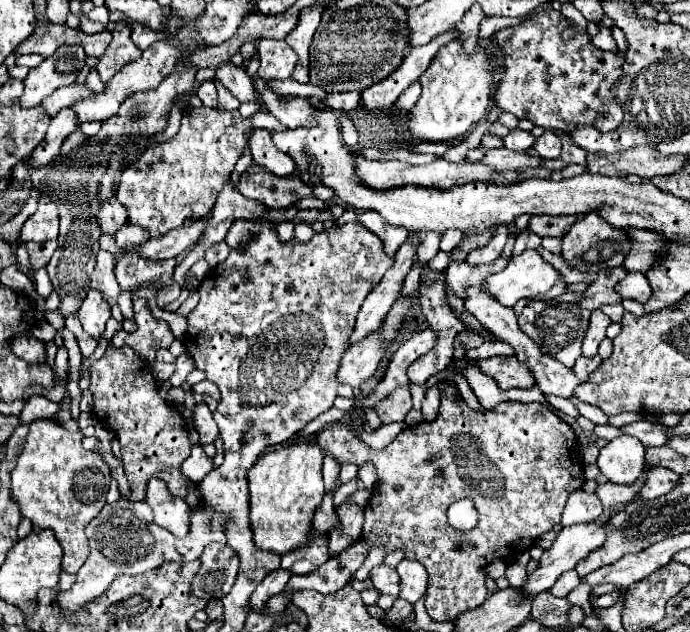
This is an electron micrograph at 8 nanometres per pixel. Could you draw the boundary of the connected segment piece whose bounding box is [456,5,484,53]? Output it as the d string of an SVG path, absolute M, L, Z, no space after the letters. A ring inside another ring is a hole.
M474 5L474 9L468 9L468 15L464 15L464 21L460 21L460 25L456 25L458 41L464 45L466 53L472 53L472 49L476 49L478 45L478 25L484 19L484 11L480 9L480 5Z

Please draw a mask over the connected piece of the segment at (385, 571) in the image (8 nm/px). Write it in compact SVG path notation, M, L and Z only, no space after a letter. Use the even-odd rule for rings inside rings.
M378 565L372 569L372 583L374 587L384 593L384 595L390 595L390 597L398 597L398 591L400 591L400 579L398 579L398 573L394 567L388 567L388 565Z

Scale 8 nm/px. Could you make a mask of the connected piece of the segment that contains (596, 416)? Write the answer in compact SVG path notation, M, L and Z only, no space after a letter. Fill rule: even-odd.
M572 397L572 403L578 407L578 411L586 417L586 419L590 419L592 423L596 423L596 425L606 425L608 423L608 417L598 409L598 407L594 407L594 405L588 405L588 403L582 403L582 401L578 401L576 397Z

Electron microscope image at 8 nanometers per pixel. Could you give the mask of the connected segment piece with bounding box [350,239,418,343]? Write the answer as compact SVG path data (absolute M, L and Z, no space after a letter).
M406 239L400 245L400 249L394 255L394 265L388 269L388 273L384 273L382 281L372 289L372 293L368 293L366 301L358 311L356 327L350 337L352 343L364 339L368 333L374 333L380 321L384 319L384 315L388 313L388 309L392 307L392 303L400 297L404 279L412 267L412 257L416 255L416 249L418 245L412 243L410 239Z

